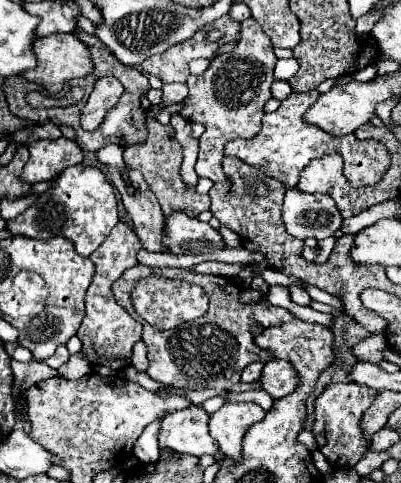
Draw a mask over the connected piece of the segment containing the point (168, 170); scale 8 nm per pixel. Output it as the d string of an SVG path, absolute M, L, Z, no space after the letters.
M148 120L148 140L140 146L128 146L124 148L124 162L130 168L136 168L142 172L144 180L148 182L150 190L158 198L162 212L170 214L174 210L182 210L188 216L196 218L200 212L210 208L210 196L202 196L196 192L196 188L188 188L180 176L180 164L182 164L182 150L180 144L174 140L174 128L168 124L160 124L158 120Z

